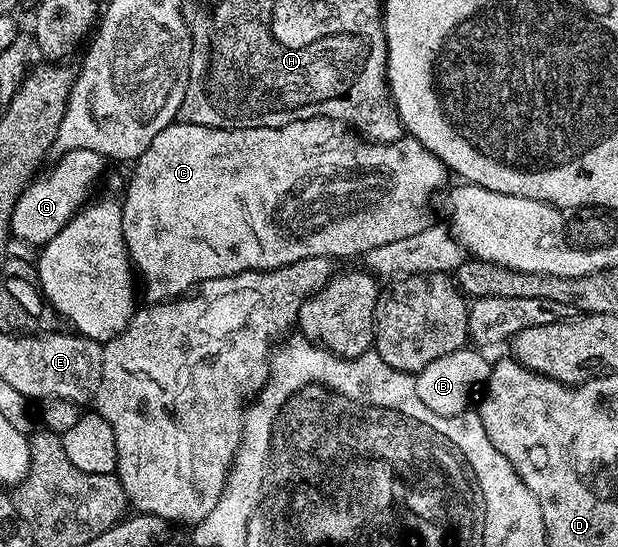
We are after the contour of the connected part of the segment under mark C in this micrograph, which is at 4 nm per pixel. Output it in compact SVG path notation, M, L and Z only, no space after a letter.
M311 117L308 121L294 121L293 123L285 123L281 127L249 127L248 129L214 129L213 127L205 127L204 125L185 125L176 123L165 127L165 131L161 131L161 135L156 135L153 143L149 143L149 147L145 147L145 151L133 163L135 169L131 173L131 178L127 181L127 190L121 196L121 231L123 232L123 247L128 257L131 259L134 272L137 274L138 280L141 282L141 293L148 298L151 303L161 301L170 301L176 297L182 297L190 294L197 286L209 279L221 279L229 275L237 275L245 271L265 271L266 269L276 269L277 267L285 267L289 263L295 263L297 259L309 259L310 257L329 257L338 259L338 257L359 257L362 258L369 251L373 251L373 247L385 247L385 243L397 243L397 239L405 239L409 235L417 235L417 231L423 228L427 217L427 204L431 201L431 196L446 183L449 178L449 170L446 165L441 163L441 159L437 159L437 155L433 155L433 151L429 151L416 137L404 135L397 141L390 141L384 145L378 143L366 143L367 145L355 145L348 155L347 161L334 161L331 153L327 149L331 149L335 145L335 133L331 129L319 129L321 125L320 118Z

